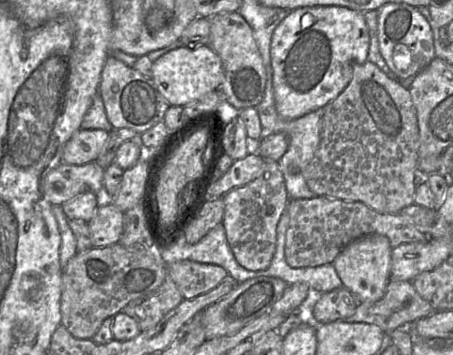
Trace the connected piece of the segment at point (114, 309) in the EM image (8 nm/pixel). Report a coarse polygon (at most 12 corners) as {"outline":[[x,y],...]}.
{"outline":[[118,242],[77,252],[62,274],[61,324],[92,339],[158,289],[156,251]]}

